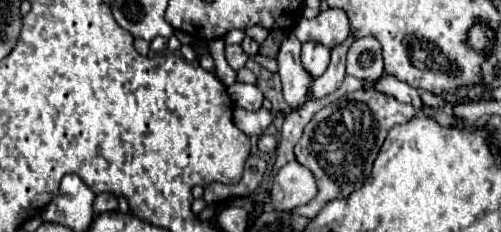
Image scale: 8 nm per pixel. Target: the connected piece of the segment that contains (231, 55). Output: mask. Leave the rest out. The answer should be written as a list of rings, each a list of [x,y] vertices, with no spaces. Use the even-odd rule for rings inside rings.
[[[225,44],[225,58],[231,68],[243,68],[247,62],[247,54],[237,44]]]

